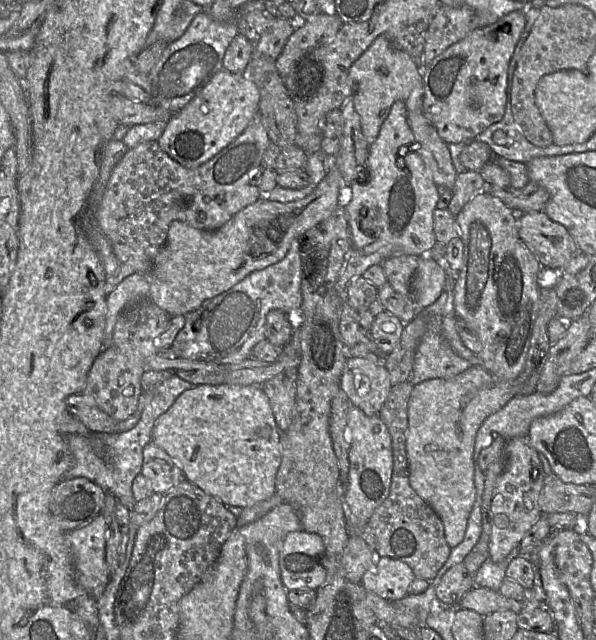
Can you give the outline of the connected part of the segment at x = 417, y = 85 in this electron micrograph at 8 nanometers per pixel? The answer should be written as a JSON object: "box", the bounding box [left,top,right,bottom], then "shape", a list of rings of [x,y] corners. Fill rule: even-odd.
{"box":[348,35,424,145],"shape":[[[379,35],[350,66],[348,76],[350,97],[360,116],[362,132],[368,145],[376,140],[380,127],[395,101],[406,101],[412,92],[423,95],[424,91],[422,70],[408,53],[394,47],[385,35]]]}

